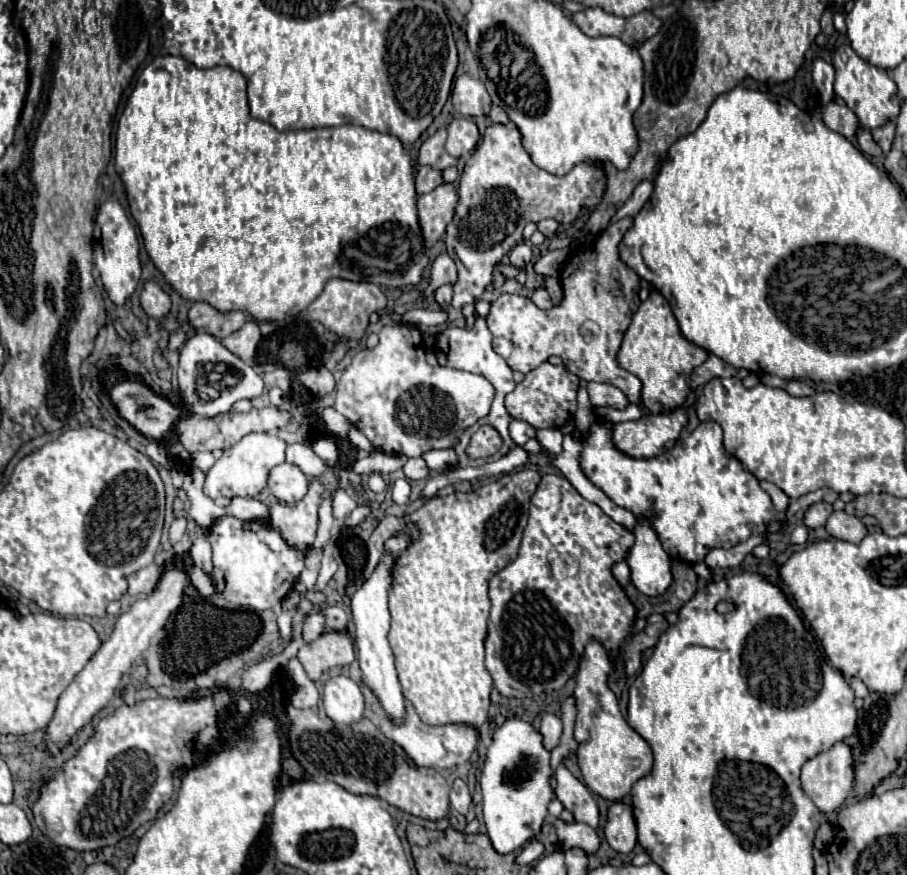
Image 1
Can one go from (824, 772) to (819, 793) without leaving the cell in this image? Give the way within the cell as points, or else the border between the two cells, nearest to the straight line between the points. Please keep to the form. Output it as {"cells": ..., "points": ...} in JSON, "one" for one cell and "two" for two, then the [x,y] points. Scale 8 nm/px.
{"cells":"one","points":[[818,781]]}

